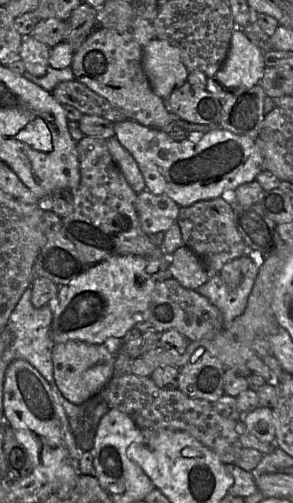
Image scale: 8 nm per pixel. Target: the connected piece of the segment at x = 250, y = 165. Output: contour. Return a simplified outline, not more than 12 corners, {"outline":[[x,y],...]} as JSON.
{"outline":[[114,123],[146,189],[180,207],[264,169],[256,139],[221,127],[176,141]]}

